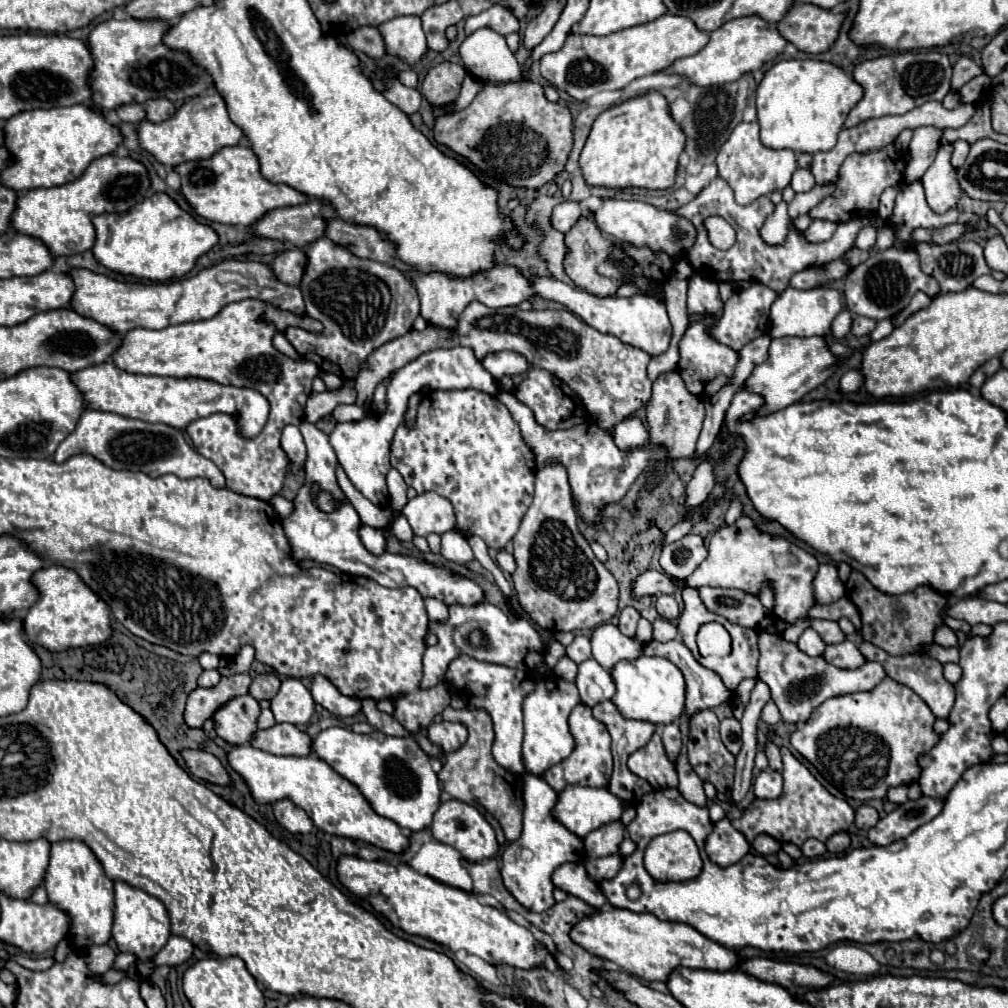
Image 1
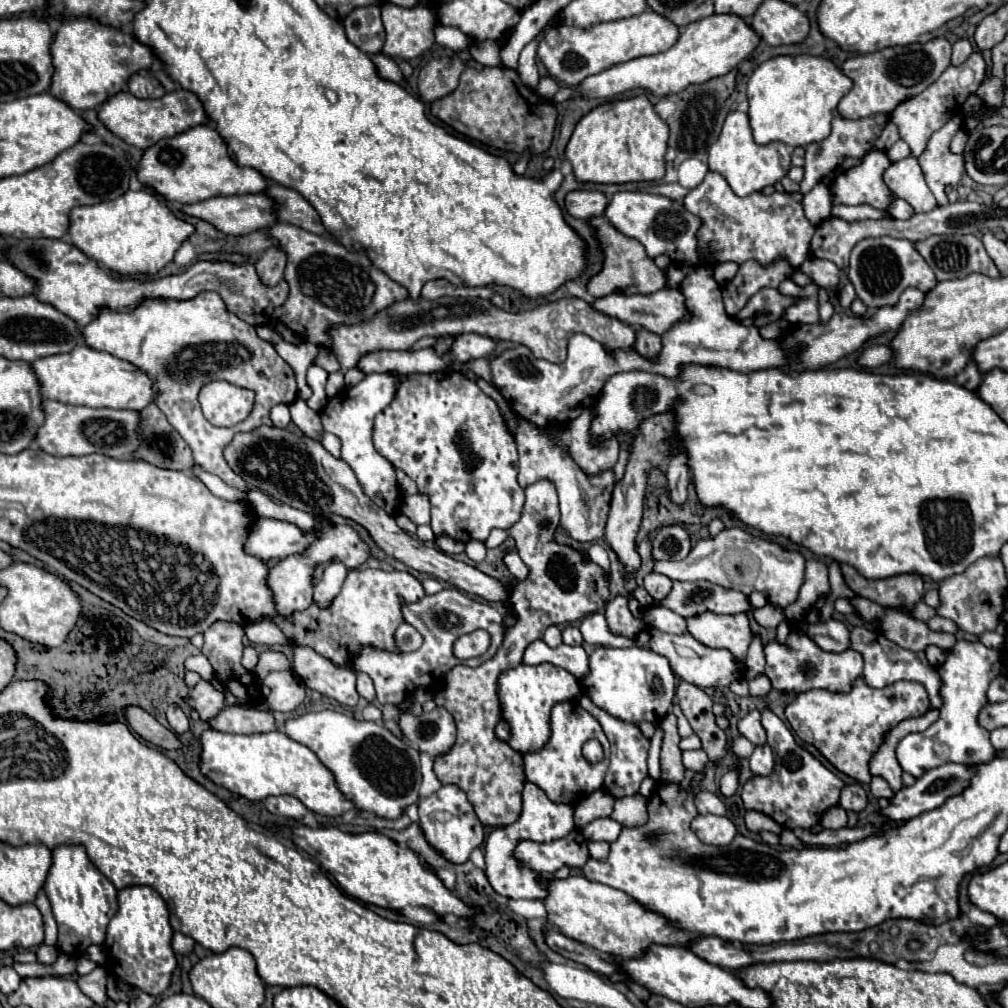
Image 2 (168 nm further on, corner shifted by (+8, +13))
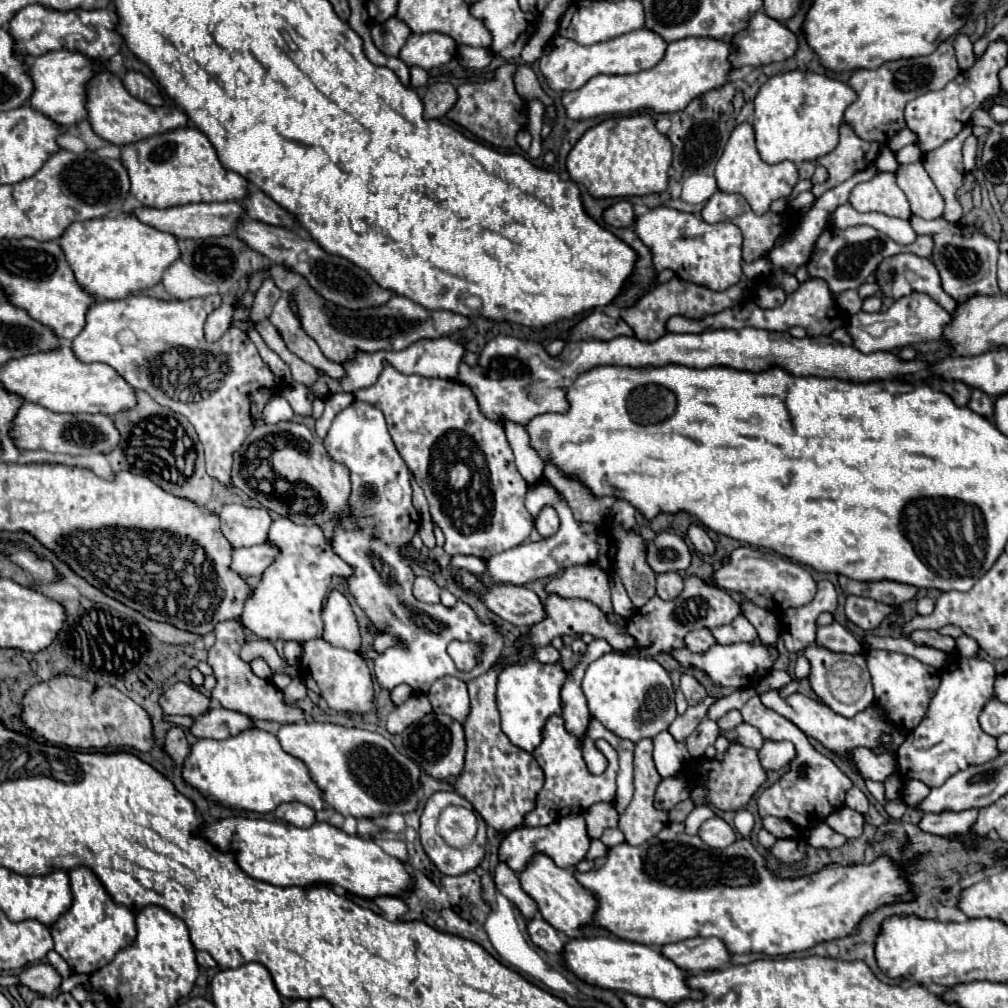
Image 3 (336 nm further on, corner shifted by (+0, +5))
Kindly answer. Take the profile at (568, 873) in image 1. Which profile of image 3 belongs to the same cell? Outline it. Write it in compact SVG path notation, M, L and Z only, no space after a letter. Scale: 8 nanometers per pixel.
M572 814L570 818L560 818L550 826L542 826L542 828L520 826L512 830L500 844L500 860L504 860L516 874L520 874L536 854L546 854L548 858L554 860L558 868L572 868L574 864L586 858L588 848L590 848L590 838L586 834L584 818L580 814Z

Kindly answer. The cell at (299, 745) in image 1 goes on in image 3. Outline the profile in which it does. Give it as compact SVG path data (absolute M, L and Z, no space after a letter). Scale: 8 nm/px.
M212 708L206 714L194 718L194 726L190 730L198 738L224 740L250 728L254 728L254 722L246 714L226 710L226 708Z

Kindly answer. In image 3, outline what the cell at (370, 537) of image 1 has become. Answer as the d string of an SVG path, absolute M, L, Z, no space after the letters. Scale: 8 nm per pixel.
M278 518L272 522L268 540L280 546L280 556L272 566L266 568L260 584L254 590L254 598L246 602L242 624L258 638L268 642L304 642L310 638L320 638L324 630L320 608L330 580L332 576L352 576L354 568L338 558L330 540L324 538L320 526L298 526L288 518Z

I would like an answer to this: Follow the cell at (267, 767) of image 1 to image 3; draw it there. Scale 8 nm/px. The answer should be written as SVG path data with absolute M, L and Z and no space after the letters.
M258 728L226 740L198 740L184 762L182 778L206 798L234 810L266 814L274 812L282 802L302 802L312 810L324 808L322 792L310 776L308 766L282 750L274 734Z

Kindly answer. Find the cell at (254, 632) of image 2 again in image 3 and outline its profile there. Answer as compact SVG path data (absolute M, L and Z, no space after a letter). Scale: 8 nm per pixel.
M296 640L284 642L284 656L286 656L286 660L290 660L290 664L298 664L300 654L302 654L302 644L300 642L296 642Z

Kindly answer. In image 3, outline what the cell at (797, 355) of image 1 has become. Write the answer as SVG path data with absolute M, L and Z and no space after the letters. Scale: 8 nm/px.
M910 294L906 298L896 300L886 314L858 312L850 316L850 324L846 326L846 332L852 336L852 342L860 352L870 354L870 352L898 350L922 340L940 340L942 328L946 326L948 320L950 320L950 314L942 306L938 306L928 294Z

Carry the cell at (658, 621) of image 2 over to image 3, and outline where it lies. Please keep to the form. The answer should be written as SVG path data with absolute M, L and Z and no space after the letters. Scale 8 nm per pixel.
M700 628L700 630L694 630L694 632L688 632L686 638L686 648L692 650L692 652L706 652L710 646L714 646L714 636L710 634L708 628Z

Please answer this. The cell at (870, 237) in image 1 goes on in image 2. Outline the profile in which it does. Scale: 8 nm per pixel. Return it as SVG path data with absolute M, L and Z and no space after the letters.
M838 204L838 206L832 206L832 216L836 218L842 218L846 222L856 222L856 220L866 220L866 218L890 218L890 214L886 210L878 210L878 208L872 208L868 204L864 206L844 206L844 204Z

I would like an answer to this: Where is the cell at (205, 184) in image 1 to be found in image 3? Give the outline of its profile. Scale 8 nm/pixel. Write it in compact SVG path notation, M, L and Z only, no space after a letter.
M182 128L182 130L172 130L170 134L160 134L130 146L122 146L122 164L128 168L130 174L130 192L150 208L172 208L172 206L184 206L190 202L230 202L230 200L244 200L248 196L248 180L236 172L226 170L218 154L208 140L208 136L198 130L198 128Z

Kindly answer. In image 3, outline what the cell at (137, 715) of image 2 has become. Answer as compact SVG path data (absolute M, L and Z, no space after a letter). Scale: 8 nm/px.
M56 676L32 686L24 696L24 722L50 744L72 750L122 746L148 752L154 748L150 714L116 688L96 688L86 680Z

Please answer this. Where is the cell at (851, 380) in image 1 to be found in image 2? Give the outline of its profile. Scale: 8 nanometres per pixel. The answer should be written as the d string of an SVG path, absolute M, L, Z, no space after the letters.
M870 346L868 350L864 350L864 354L860 356L860 364L866 368L876 368L886 364L892 358L892 348L888 346Z

